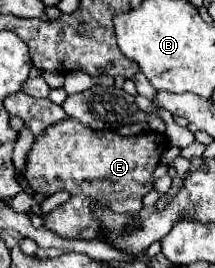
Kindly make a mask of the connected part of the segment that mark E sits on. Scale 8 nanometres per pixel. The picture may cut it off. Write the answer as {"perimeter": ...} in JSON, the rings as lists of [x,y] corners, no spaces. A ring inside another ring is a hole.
{"perimeter":[[[71,117],[51,125],[33,141],[25,157],[25,179],[35,193],[53,195],[55,191],[69,191],[73,197],[47,213],[45,227],[61,237],[101,239],[101,227],[91,215],[91,203],[101,203],[117,213],[139,213],[143,197],[153,189],[151,175],[167,145],[167,137],[157,131],[123,137],[107,129],[85,129],[85,125]]]}

